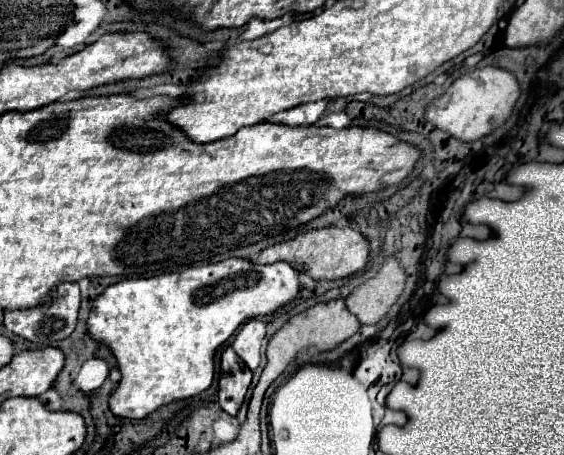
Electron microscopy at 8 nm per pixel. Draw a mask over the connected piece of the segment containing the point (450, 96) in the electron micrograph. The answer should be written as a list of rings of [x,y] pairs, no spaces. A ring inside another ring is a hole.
[[[485,66],[461,74],[441,96],[431,100],[425,106],[425,120],[457,140],[473,142],[499,128],[511,116],[517,98],[519,84],[515,76],[507,70]]]

